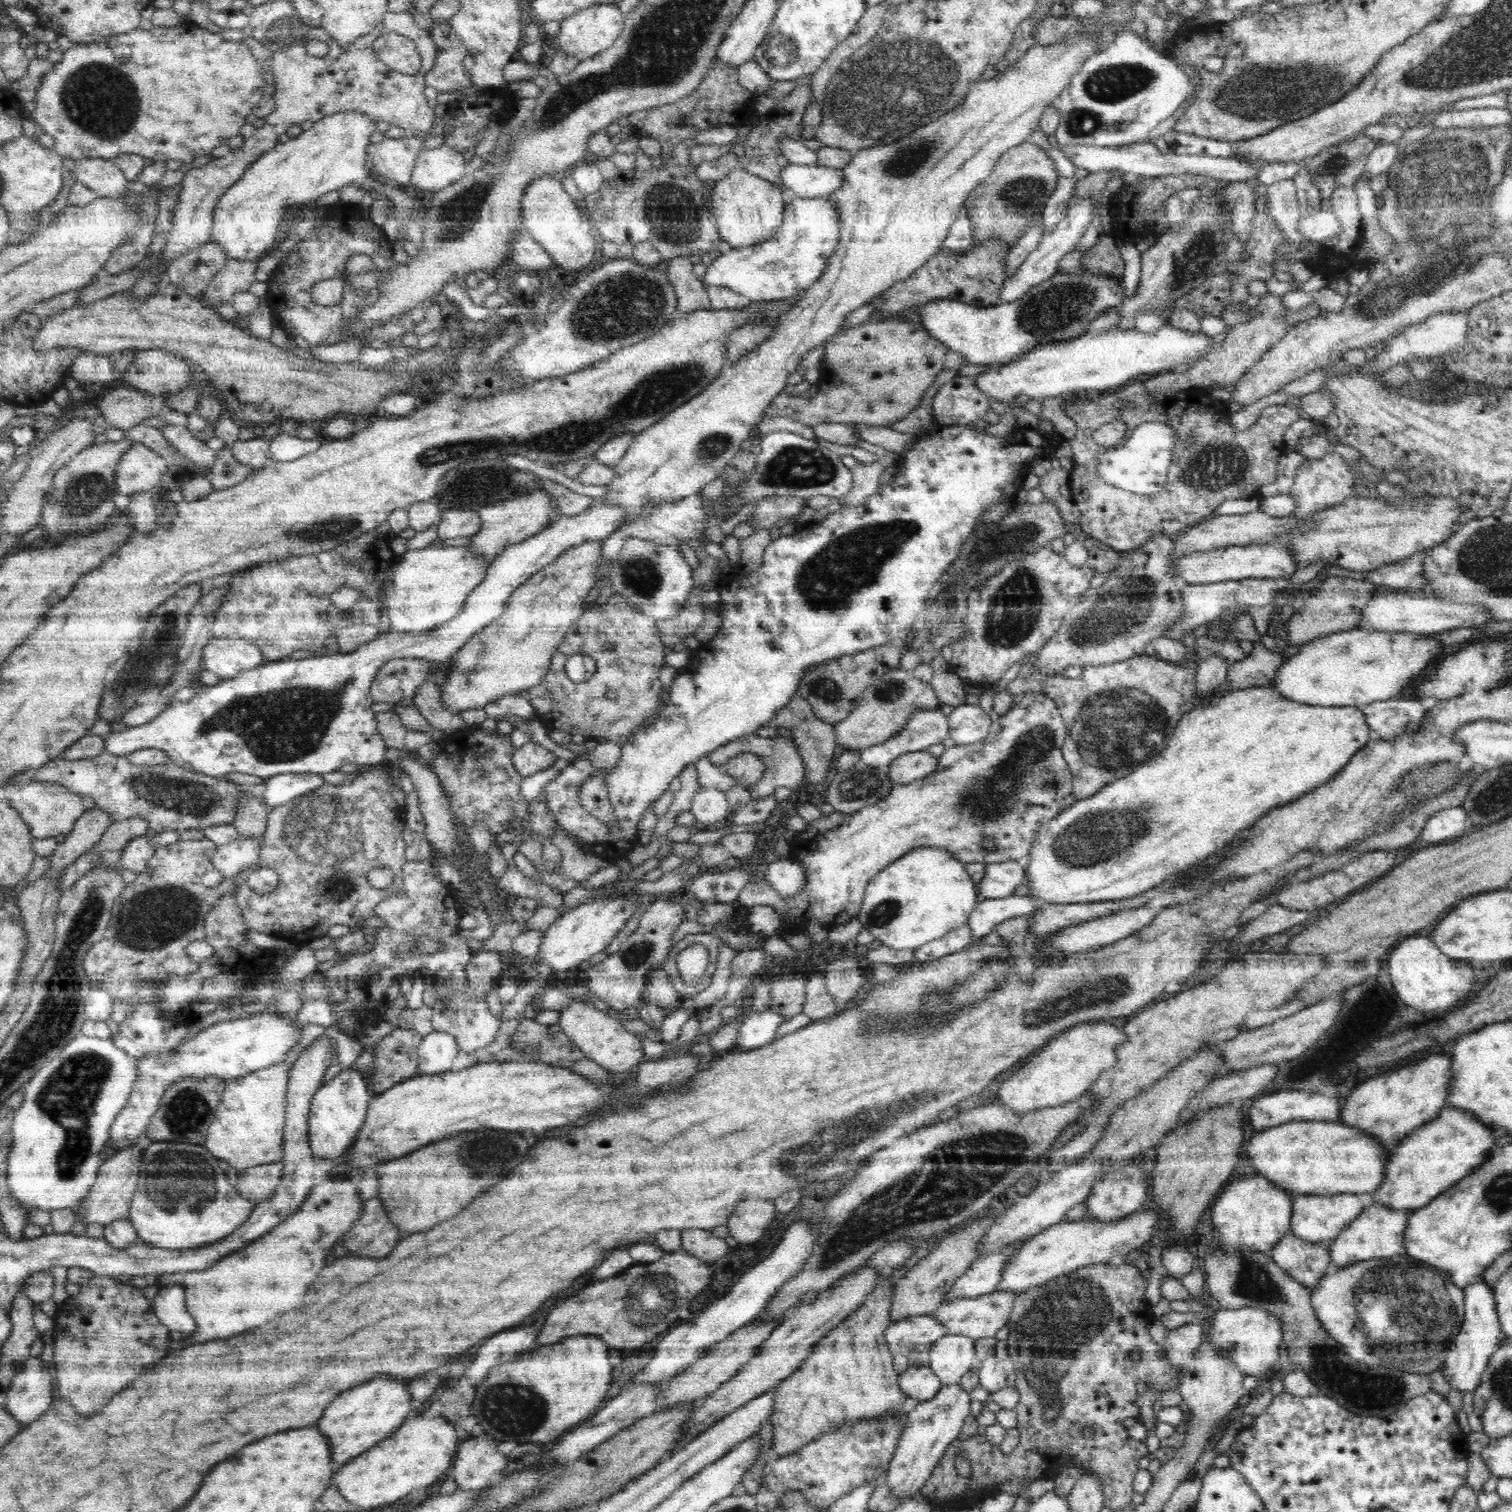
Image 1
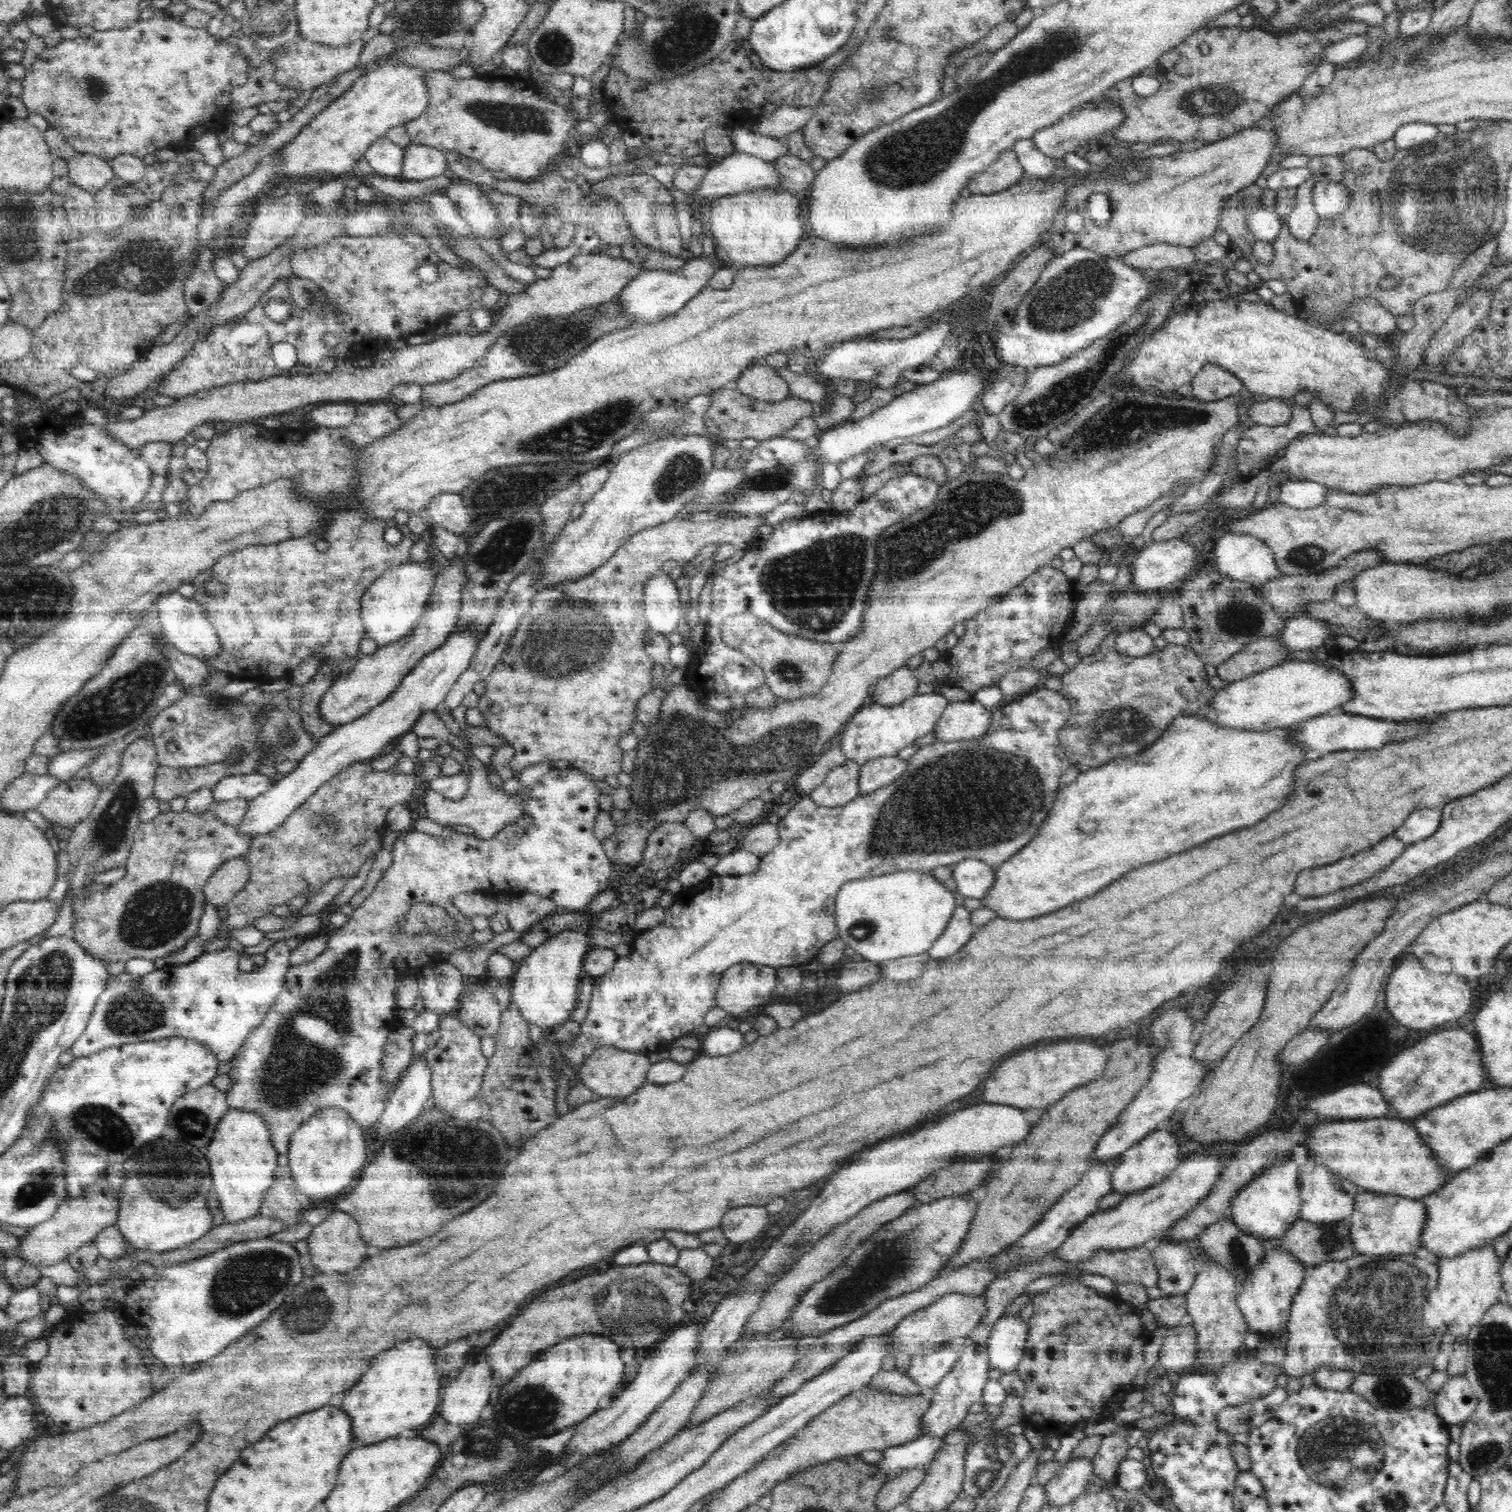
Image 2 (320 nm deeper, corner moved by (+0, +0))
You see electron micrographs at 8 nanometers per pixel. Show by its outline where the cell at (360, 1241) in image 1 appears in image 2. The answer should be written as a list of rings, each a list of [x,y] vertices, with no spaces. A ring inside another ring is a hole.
[[[334,1210],[320,1224],[312,1227],[312,1234],[306,1238],[310,1264],[317,1272],[346,1272],[358,1268],[366,1258],[366,1244],[362,1242],[358,1223],[348,1213]]]

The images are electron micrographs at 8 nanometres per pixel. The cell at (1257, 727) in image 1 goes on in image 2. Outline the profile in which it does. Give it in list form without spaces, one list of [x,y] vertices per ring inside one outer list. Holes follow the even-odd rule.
[[[1180,716],[1176,717],[1164,731],[1164,734],[1156,739],[1152,746],[1145,748],[1142,752],[1126,756],[1126,758],[1116,758],[1116,760],[1108,761],[1099,767],[1091,768],[1086,772],[1080,773],[1075,781],[1058,791],[1056,804],[1052,808],[1052,812],[1048,814],[1048,818],[1044,820],[1042,830],[1038,832],[1036,840],[1029,840],[1014,856],[1005,860],[1002,864],[996,866],[995,881],[992,888],[981,898],[982,907],[990,908],[996,912],[996,916],[1005,918],[1006,920],[1026,920],[1031,919],[1040,914],[1048,914],[1054,912],[1062,906],[1068,906],[1076,900],[1082,900],[1086,896],[1096,894],[1100,888],[1108,886],[1110,882],[1118,880],[1124,872],[1130,872],[1132,868],[1138,868],[1142,864],[1150,864],[1156,860],[1164,860],[1172,854],[1184,852],[1192,846],[1198,846],[1210,838],[1216,838],[1220,834],[1228,834],[1236,828],[1244,828],[1244,826],[1252,826],[1256,824],[1256,820],[1262,820],[1264,816],[1268,816],[1270,812],[1274,812],[1276,808],[1280,808],[1280,804],[1284,804],[1284,800],[1290,796],[1292,792],[1292,774],[1294,769],[1304,764],[1306,754],[1295,744],[1295,740],[1291,738],[1292,727],[1274,728],[1268,732],[1256,732],[1254,730],[1236,730],[1235,728],[1224,728],[1212,719],[1204,716]]]

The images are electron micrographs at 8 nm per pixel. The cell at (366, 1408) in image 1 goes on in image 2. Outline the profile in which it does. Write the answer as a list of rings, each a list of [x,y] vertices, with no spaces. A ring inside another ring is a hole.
[[[408,1340],[396,1344],[388,1352],[380,1352],[372,1366],[366,1370],[360,1384],[356,1384],[344,1398],[344,1410],[352,1418],[357,1441],[367,1445],[400,1437],[404,1430],[420,1430],[438,1406],[445,1384],[434,1362],[434,1350],[424,1340]]]

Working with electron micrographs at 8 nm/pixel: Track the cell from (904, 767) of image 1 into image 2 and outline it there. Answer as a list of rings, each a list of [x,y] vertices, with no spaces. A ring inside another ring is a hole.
[[[882,756],[862,764],[858,775],[858,790],[865,795],[899,779],[906,770],[907,762],[899,756]]]

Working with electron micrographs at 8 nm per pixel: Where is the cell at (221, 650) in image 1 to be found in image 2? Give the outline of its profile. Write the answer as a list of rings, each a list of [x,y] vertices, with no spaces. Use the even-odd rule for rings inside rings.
[[[176,590],[160,595],[154,601],[154,606],[156,606],[156,614],[158,614],[160,626],[162,626],[164,634],[166,634],[166,638],[168,638],[168,642],[172,642],[180,652],[202,660],[204,657],[208,660],[220,652],[218,635],[210,621],[208,621],[206,612],[201,604],[180,595]]]

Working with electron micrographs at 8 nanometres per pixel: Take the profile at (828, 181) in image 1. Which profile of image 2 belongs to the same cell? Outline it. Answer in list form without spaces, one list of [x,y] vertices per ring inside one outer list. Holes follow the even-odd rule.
[[[733,153],[725,157],[717,165],[708,168],[706,176],[704,176],[698,188],[688,193],[688,204],[691,206],[694,202],[700,202],[702,198],[714,200],[718,197],[751,191],[760,187],[776,186],[779,186],[779,176],[774,170],[772,162],[762,160],[759,156]]]

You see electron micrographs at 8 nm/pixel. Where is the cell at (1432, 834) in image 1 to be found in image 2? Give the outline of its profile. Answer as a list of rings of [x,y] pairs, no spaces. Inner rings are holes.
[[[1424,808],[1416,810],[1393,832],[1393,836],[1400,839],[1406,846],[1424,840],[1436,832],[1442,820],[1440,808]]]

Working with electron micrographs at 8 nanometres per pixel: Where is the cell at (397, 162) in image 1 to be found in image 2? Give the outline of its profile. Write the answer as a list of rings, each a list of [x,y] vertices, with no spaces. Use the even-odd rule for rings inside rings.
[[[380,137],[368,146],[363,154],[376,175],[400,178],[403,165],[404,148],[396,146],[385,137]]]

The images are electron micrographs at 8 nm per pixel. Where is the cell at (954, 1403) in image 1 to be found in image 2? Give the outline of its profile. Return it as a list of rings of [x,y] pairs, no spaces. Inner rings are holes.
[[[969,1336],[965,1337],[964,1346],[965,1348],[958,1354],[952,1370],[927,1392],[931,1402],[920,1420],[922,1421],[923,1436],[946,1438],[948,1432],[960,1426],[968,1414],[970,1405],[981,1398],[986,1382],[990,1379],[989,1372],[992,1368],[986,1350],[978,1351],[976,1343]]]

